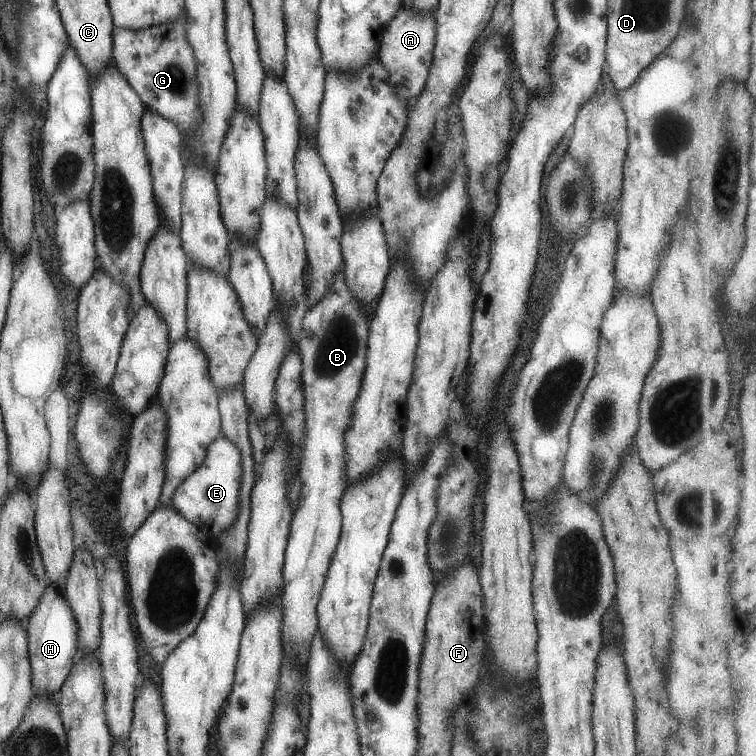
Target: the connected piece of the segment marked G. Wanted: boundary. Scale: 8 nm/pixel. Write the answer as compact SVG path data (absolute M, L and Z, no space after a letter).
M186 18L174 23L164 22L156 27L141 30L112 28L112 60L116 69L125 77L129 86L138 94L145 108L174 122L186 139L186 132L200 121L201 113L197 108L198 88L195 78L193 51L185 40L184 24Z

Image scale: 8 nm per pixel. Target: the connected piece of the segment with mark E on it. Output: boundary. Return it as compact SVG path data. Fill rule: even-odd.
M223 435L208 444L202 463L173 491L171 507L175 509L185 520L192 522L199 530L202 537L212 540L218 539L218 534L225 530L237 514L238 492L242 468L240 452Z

